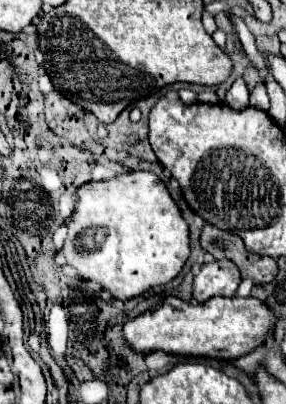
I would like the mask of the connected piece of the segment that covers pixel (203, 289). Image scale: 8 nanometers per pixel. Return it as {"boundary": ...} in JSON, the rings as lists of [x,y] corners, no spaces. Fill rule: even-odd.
{"boundary":[[[213,260],[201,266],[193,282],[193,298],[205,302],[213,296],[235,296],[235,290],[241,282],[237,266],[229,260]]]}

